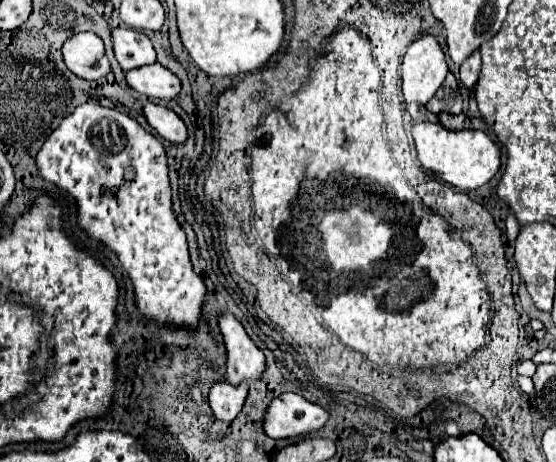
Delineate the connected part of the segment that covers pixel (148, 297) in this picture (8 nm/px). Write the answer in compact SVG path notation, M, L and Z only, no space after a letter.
M81 104L49 134L37 154L37 166L39 174L47 182L53 182L55 186L67 190L77 198L79 226L89 236L115 250L123 268L133 280L139 310L147 318L157 320L163 326L197 326L197 322L201 320L201 306L207 290L203 280L191 270L187 240L171 210L171 188L163 144L123 112L103 108L99 104Z

